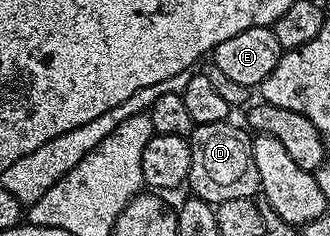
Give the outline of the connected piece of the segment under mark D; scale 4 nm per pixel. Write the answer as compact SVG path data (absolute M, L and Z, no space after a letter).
M231 122L221 124L197 124L192 127L189 137L191 145L191 169L187 175L189 185L196 197L207 201L212 206L221 202L229 202L233 198L252 199L260 191L259 175L257 174L257 162L251 153L251 140L243 137L239 128L234 128Z

